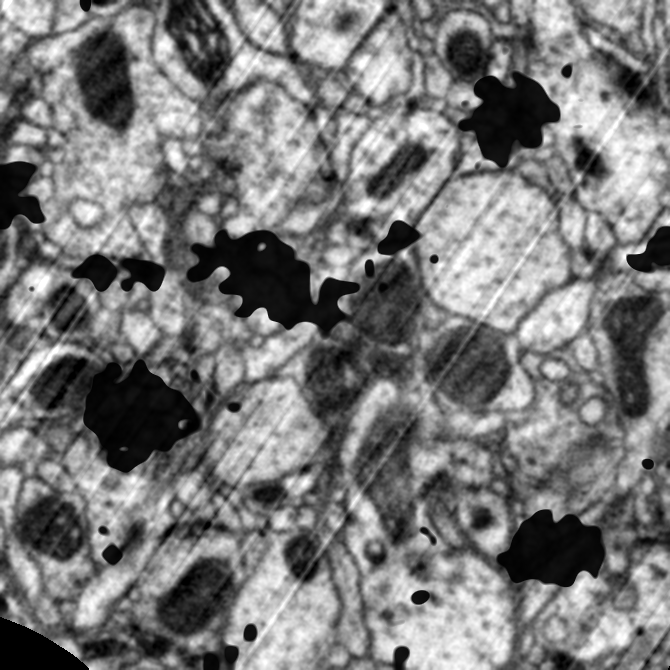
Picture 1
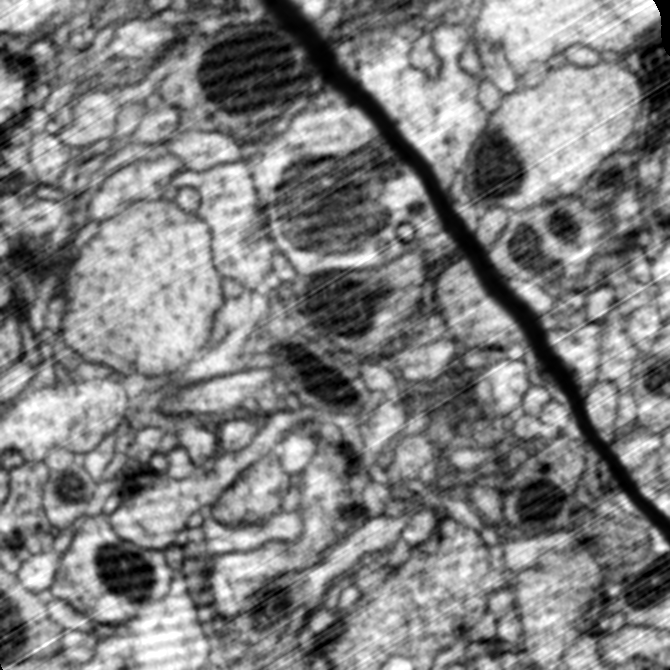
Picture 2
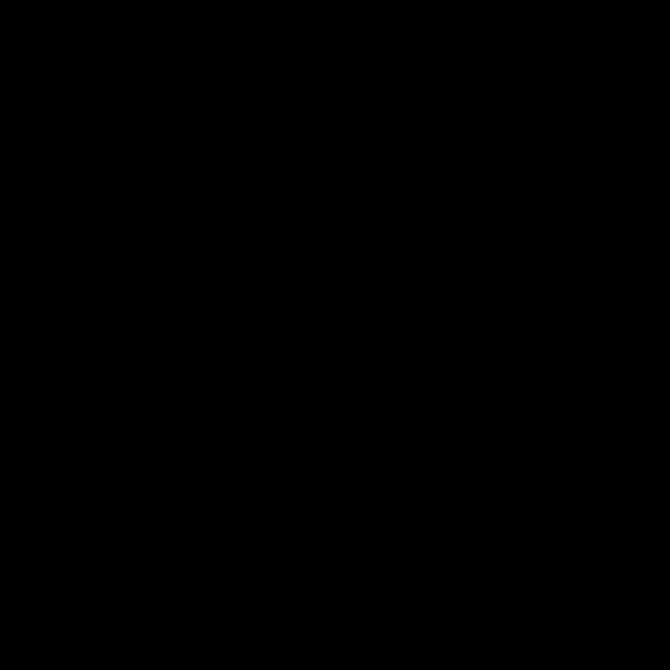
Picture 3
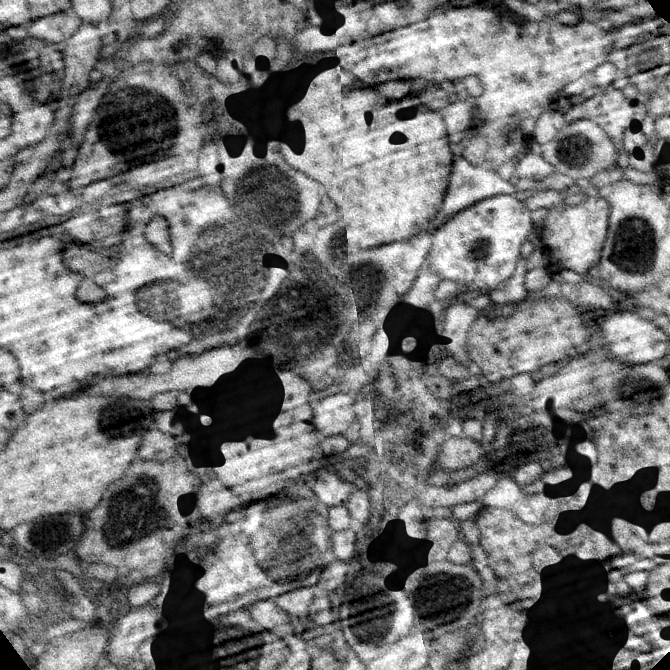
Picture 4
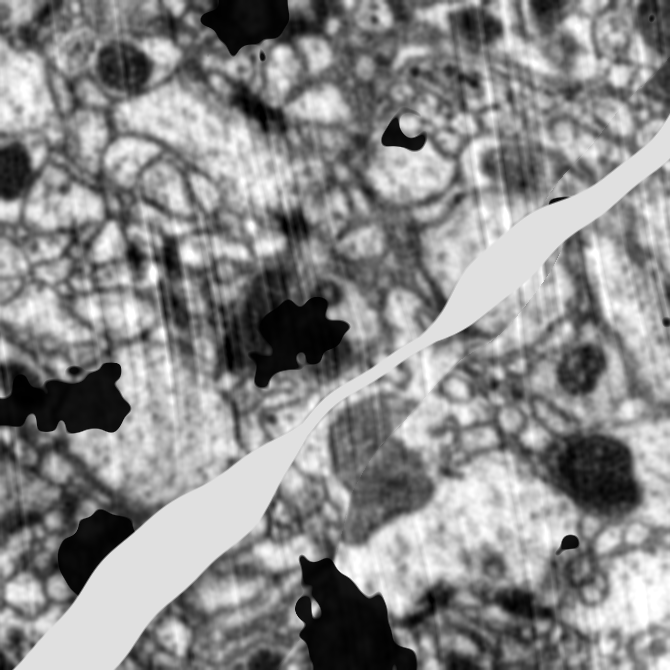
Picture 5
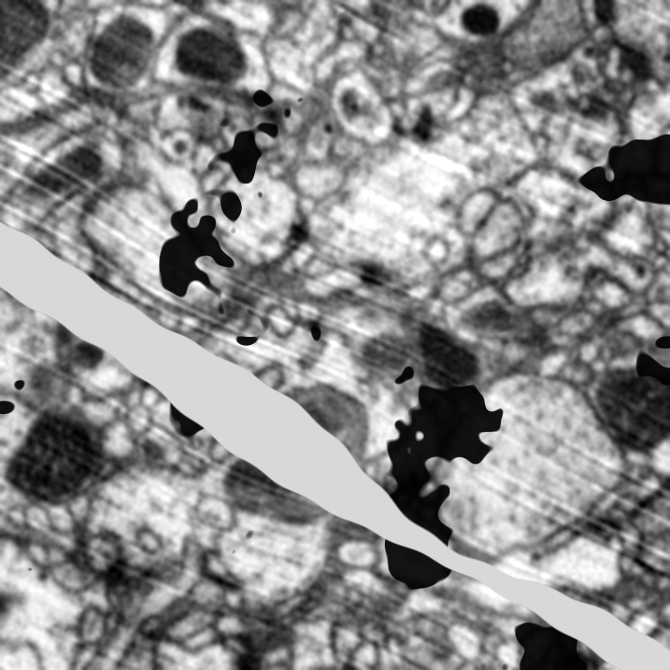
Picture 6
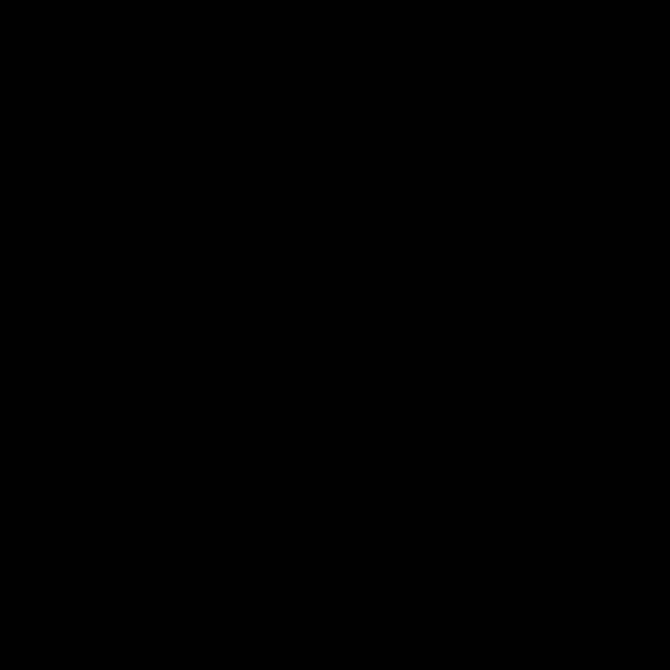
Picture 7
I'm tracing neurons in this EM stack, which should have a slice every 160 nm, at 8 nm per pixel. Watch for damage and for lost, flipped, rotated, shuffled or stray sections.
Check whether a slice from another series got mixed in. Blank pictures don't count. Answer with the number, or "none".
none

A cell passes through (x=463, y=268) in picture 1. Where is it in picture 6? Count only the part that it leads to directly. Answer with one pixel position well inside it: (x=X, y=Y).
(x=535, y=457)

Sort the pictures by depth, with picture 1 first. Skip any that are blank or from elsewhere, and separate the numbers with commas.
1, 4, 2, 5, 6

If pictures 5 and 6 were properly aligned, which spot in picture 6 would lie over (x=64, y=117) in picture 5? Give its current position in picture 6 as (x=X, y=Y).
(x=601, y=147)

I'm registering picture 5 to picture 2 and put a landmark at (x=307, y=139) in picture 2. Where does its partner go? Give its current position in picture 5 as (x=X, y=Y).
(x=368, y=549)

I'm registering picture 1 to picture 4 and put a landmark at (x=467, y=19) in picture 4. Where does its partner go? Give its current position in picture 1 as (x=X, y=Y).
(x=615, y=111)

